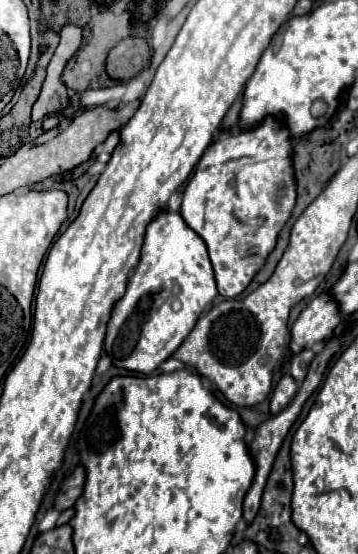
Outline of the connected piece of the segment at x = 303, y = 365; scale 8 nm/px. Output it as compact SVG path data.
M301 350L299 354L293 356L293 360L291 360L291 368L289 368L289 374L295 378L297 384L303 382L305 374L307 374L307 368L309 368L309 364L311 364L311 360L313 360L313 356L315 356L313 350Z

